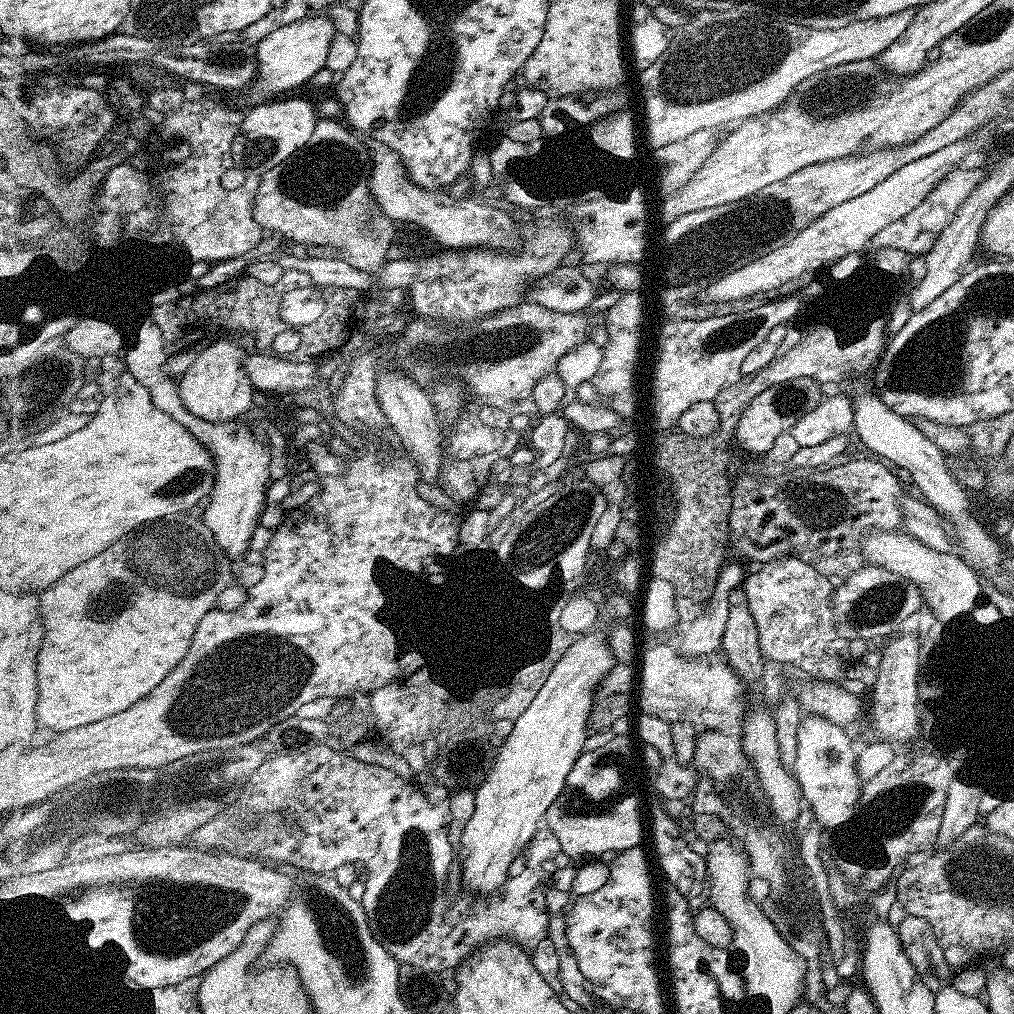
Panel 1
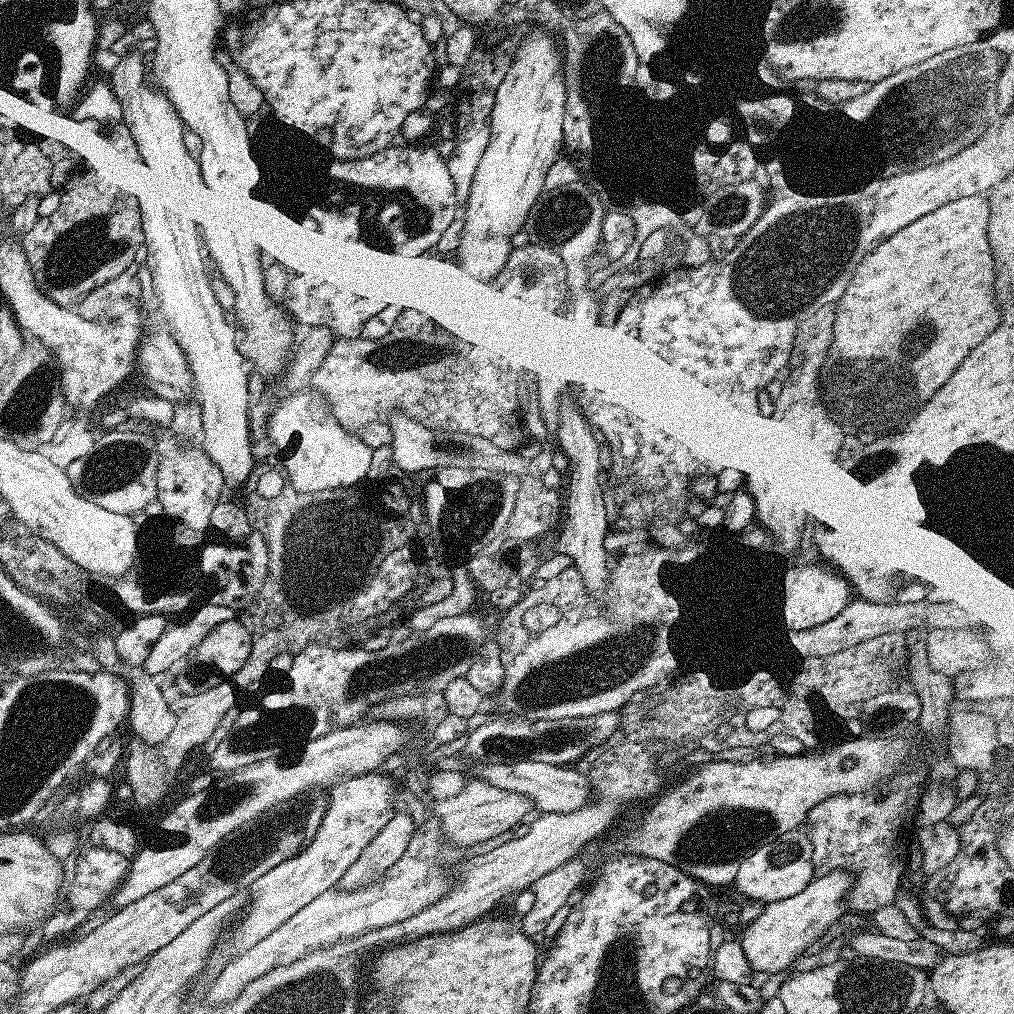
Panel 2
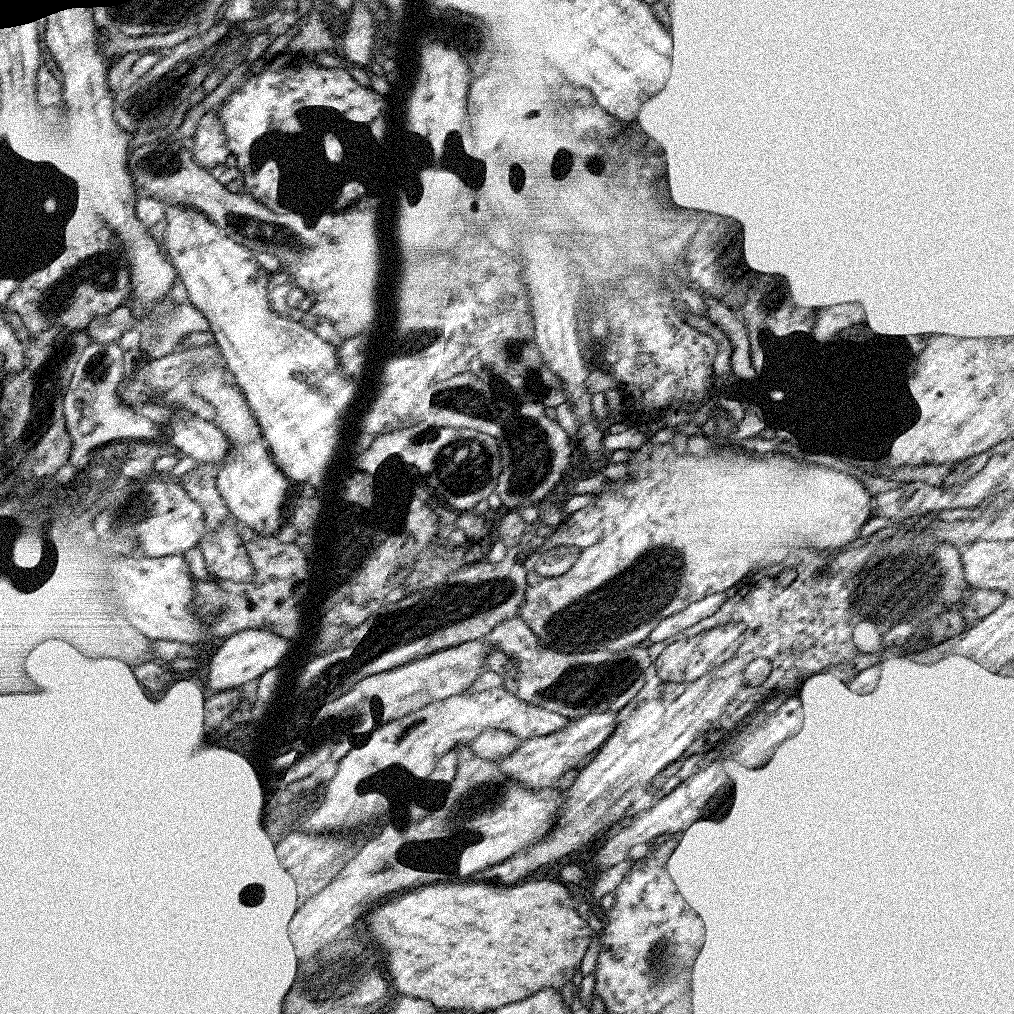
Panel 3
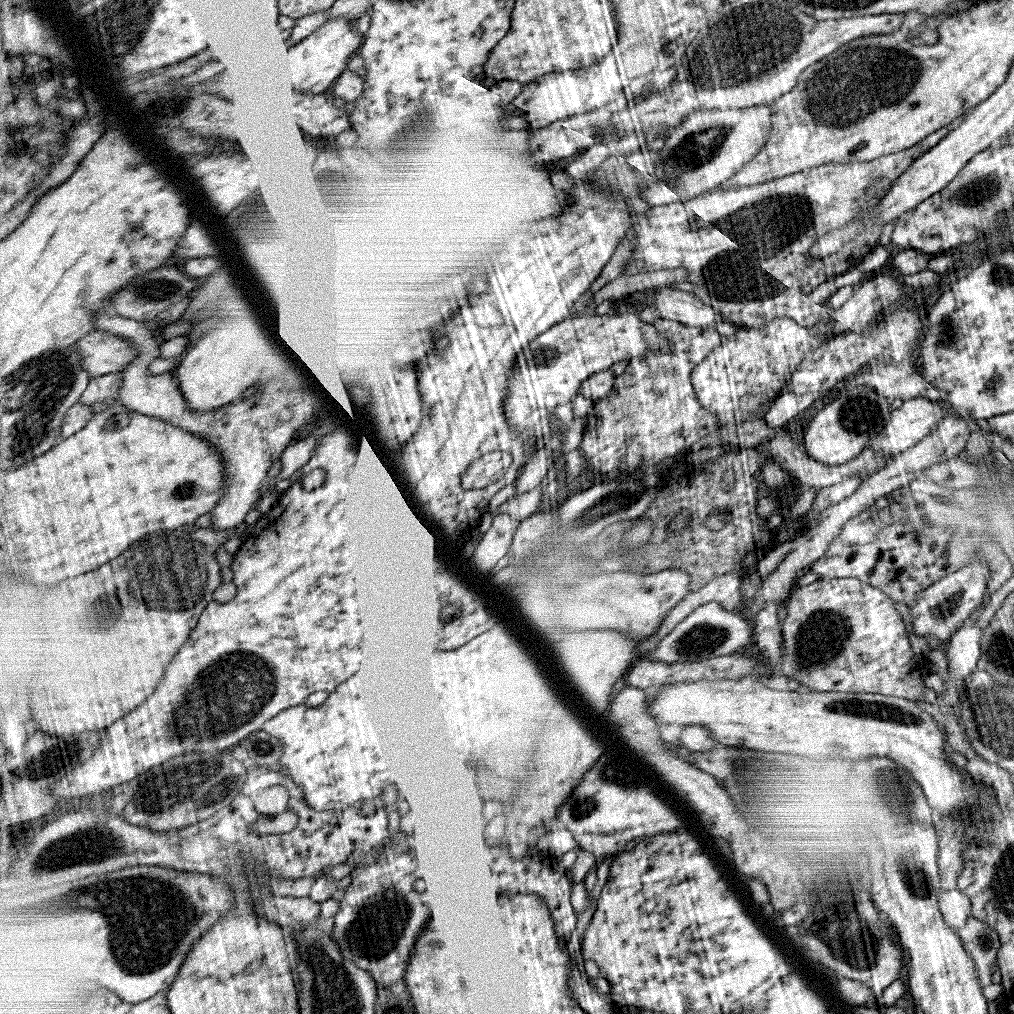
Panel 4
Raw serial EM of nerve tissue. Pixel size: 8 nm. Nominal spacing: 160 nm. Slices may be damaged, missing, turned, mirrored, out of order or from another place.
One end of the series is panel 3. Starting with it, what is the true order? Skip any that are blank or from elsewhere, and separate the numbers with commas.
3, 2, 1, 4

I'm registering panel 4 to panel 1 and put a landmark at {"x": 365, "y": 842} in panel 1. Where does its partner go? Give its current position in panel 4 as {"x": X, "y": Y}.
{"x": 339, "y": 855}

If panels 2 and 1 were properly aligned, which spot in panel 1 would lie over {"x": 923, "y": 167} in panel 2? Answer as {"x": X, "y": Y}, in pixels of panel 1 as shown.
{"x": 94, "y": 762}

